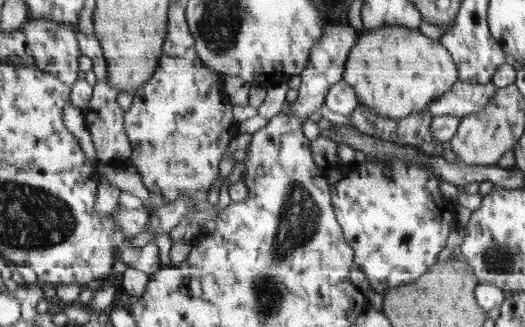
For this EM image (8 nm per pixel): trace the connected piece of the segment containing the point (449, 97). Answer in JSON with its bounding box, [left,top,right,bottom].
[428,80,497,118]

